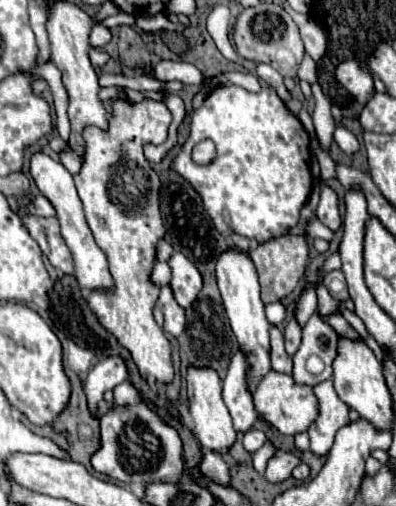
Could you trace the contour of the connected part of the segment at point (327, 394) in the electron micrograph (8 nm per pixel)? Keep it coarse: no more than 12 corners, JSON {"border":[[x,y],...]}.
{"border":[[332,380],[314,386],[320,416],[308,430],[310,450],[326,456],[350,408]]}

